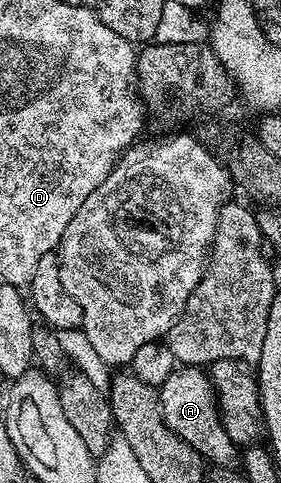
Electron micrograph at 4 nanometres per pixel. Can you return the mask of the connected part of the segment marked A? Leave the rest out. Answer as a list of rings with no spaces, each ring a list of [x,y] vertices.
[[[175,366],[172,377],[168,377],[168,381],[162,383],[158,400],[162,403],[164,421],[168,429],[172,429],[176,437],[188,441],[188,445],[192,445],[207,464],[214,467],[239,466],[239,444],[234,443],[224,429],[218,412],[218,399],[214,395],[214,384],[210,382],[209,374],[202,367]]]

